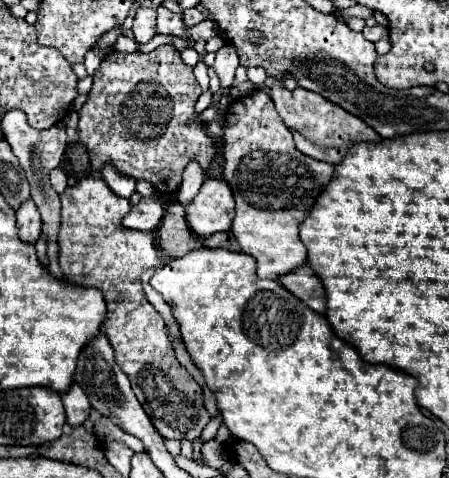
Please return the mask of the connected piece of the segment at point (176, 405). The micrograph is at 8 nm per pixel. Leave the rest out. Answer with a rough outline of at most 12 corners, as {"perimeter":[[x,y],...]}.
{"perimeter":[[102,178],[62,198],[60,268],[104,294],[114,360],[164,438],[196,440],[202,388],[140,274],[154,234]]}

